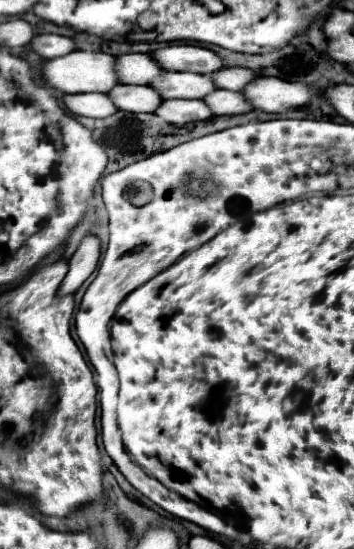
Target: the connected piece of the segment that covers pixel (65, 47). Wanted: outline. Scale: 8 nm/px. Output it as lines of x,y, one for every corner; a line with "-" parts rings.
34,35
30,41
32,51
36,51
44,59
54,59
70,53
74,49
74,41
62,35

